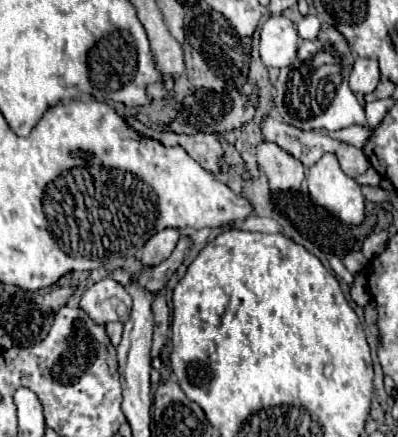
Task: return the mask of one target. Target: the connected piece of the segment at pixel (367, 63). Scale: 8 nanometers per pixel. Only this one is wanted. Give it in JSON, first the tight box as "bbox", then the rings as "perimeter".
{"bbox":[349,58,379,94],"perimeter":[[[355,58],[349,86],[357,94],[369,94],[379,84],[379,66],[375,58]]]}

